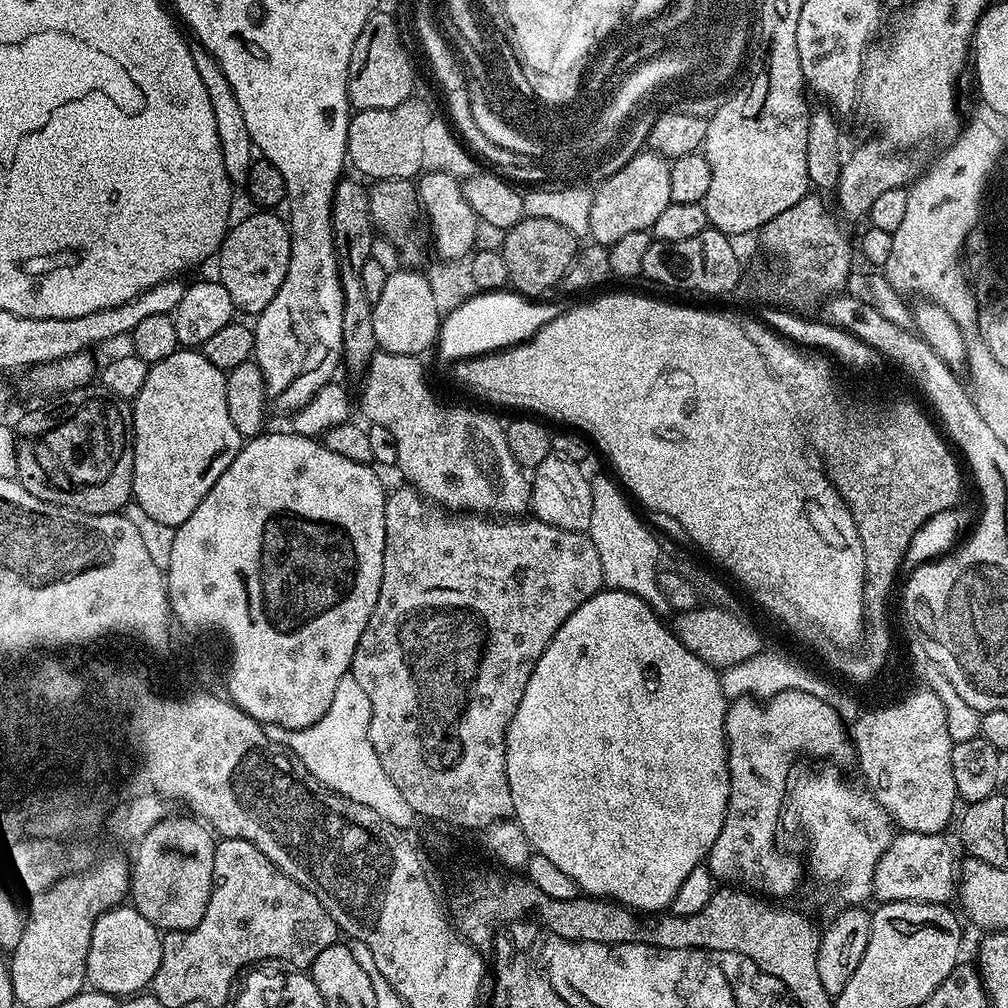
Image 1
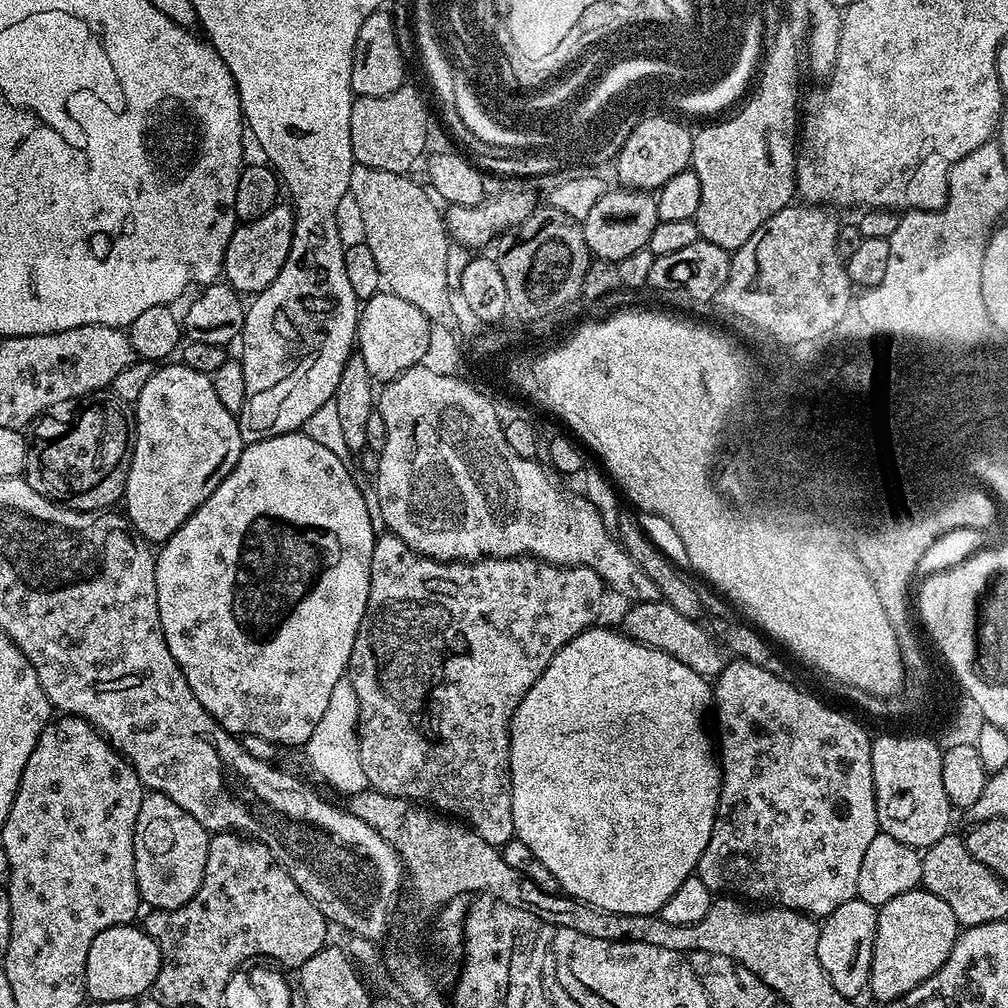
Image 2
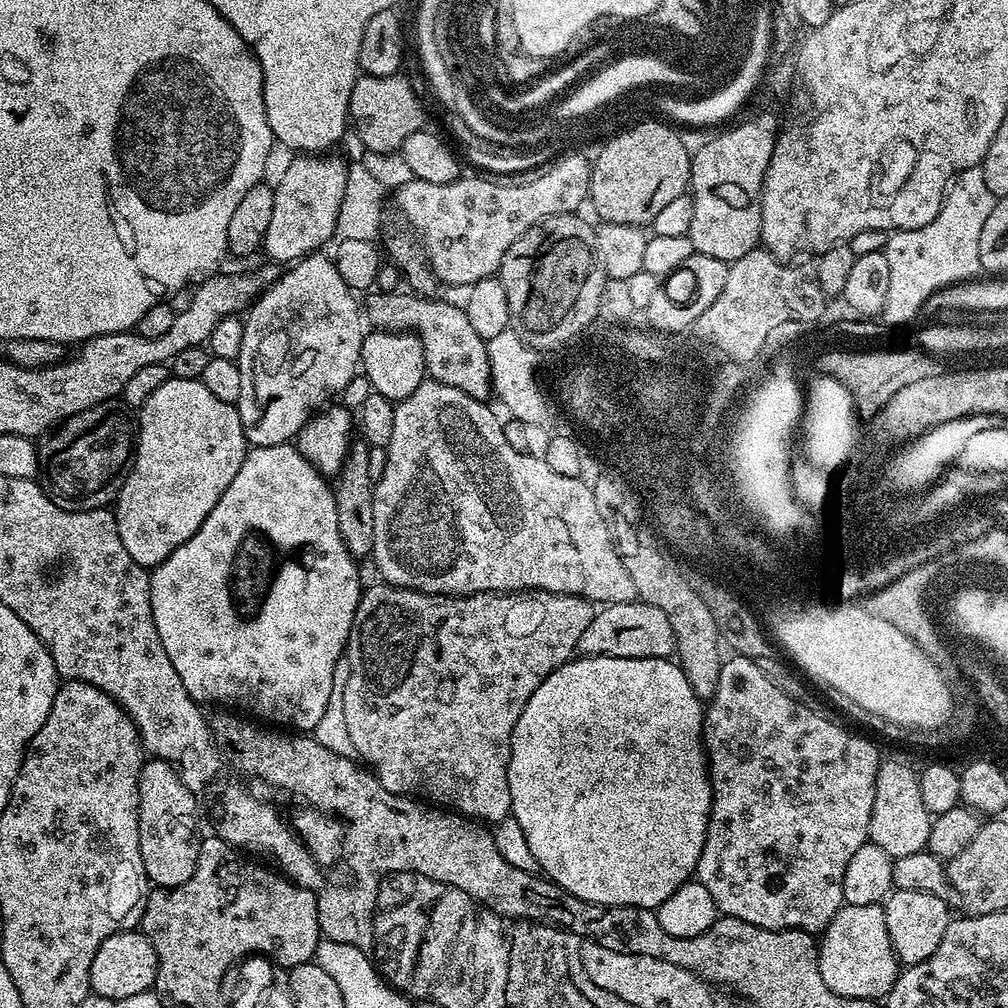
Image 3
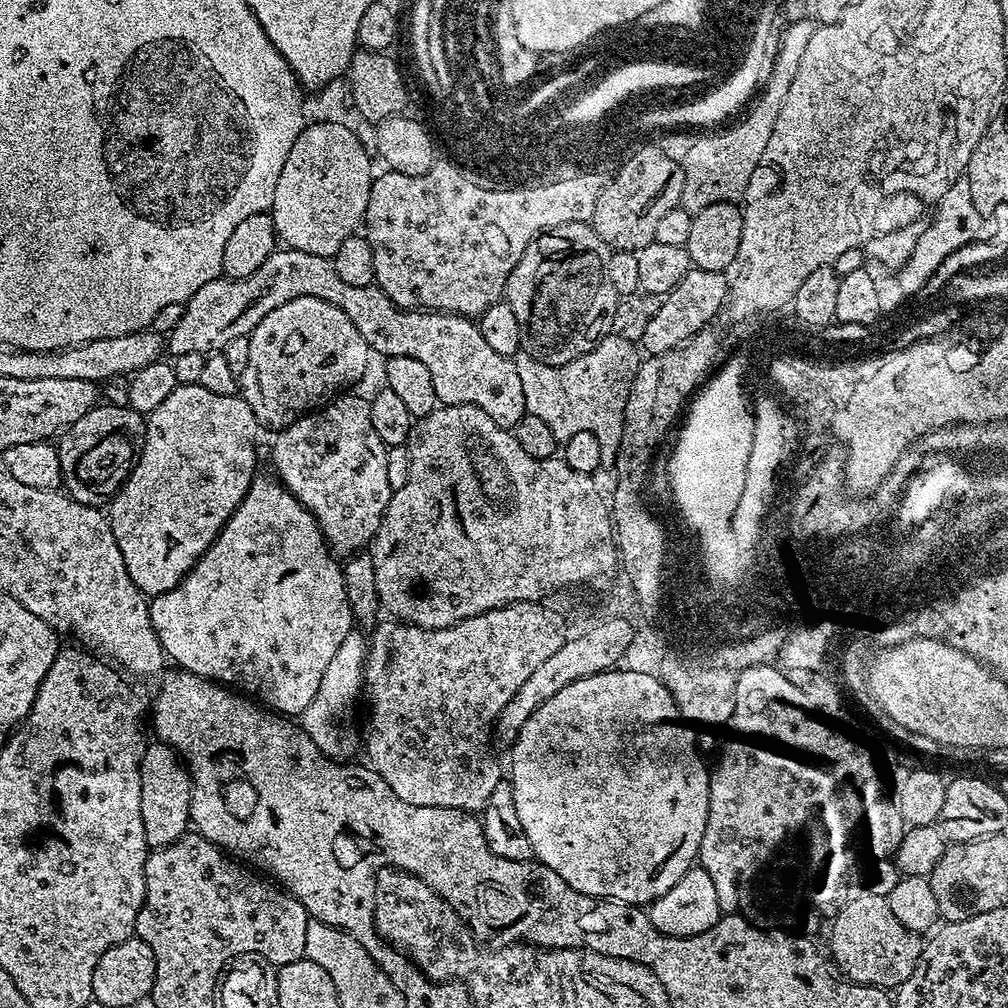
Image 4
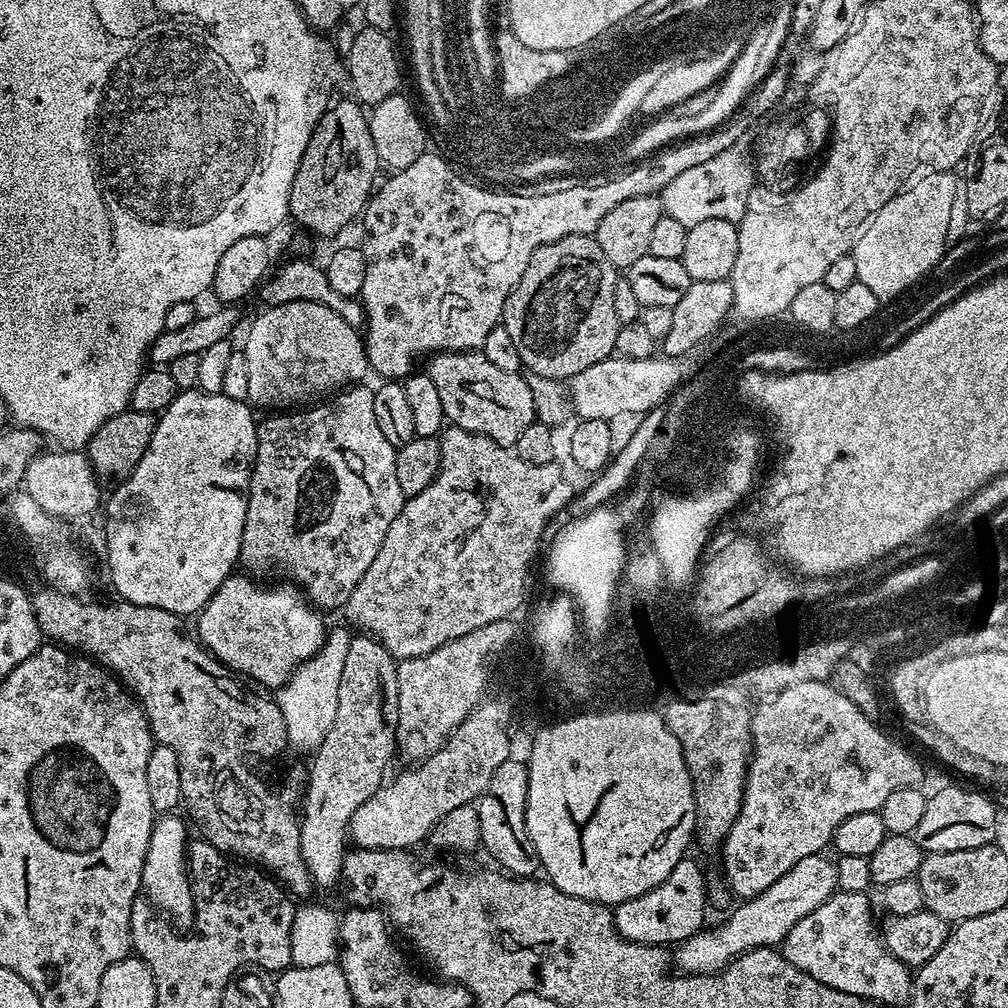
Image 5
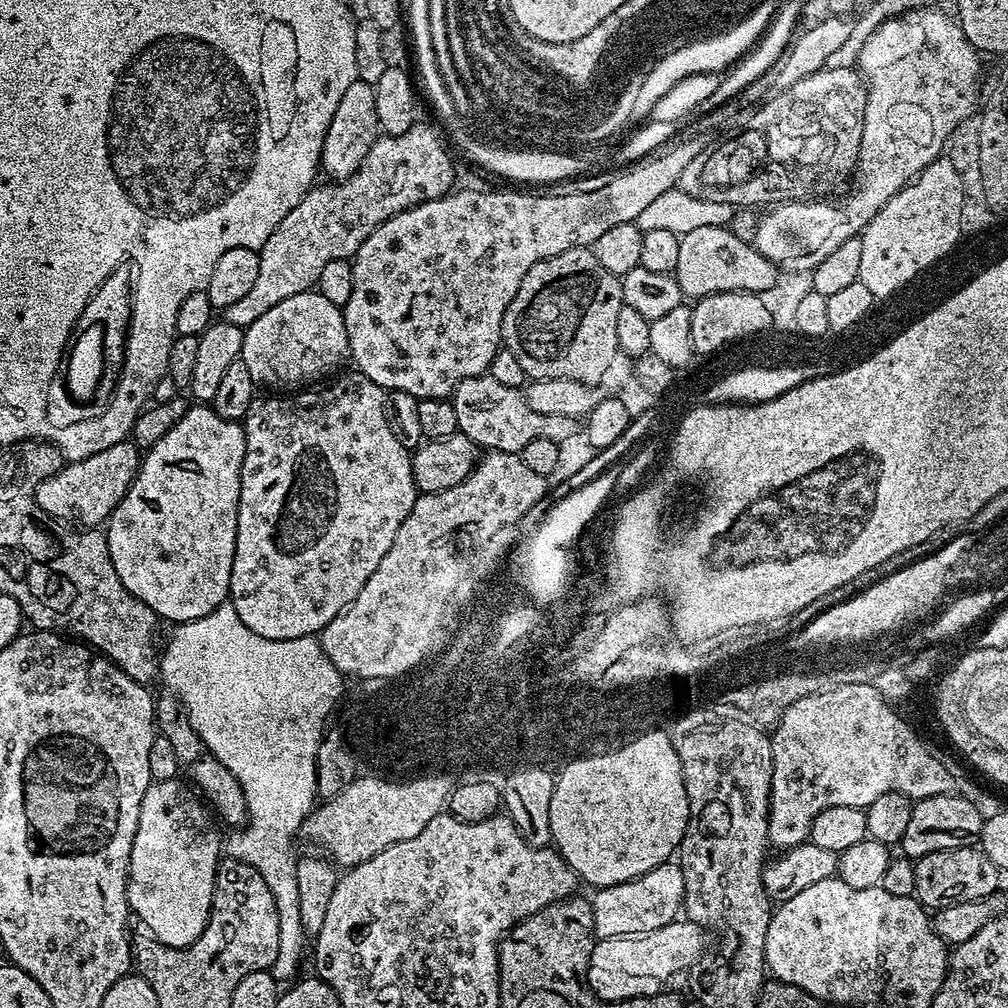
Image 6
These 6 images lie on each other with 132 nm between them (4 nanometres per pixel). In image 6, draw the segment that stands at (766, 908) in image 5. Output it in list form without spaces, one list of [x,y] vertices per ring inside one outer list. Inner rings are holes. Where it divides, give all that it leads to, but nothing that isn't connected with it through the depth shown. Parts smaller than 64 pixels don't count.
[[[677,918],[642,936],[619,936],[609,940],[597,939],[590,954],[588,988],[599,1000],[629,1000],[635,996],[655,996],[671,976],[692,967],[706,951],[705,929],[687,918]]]

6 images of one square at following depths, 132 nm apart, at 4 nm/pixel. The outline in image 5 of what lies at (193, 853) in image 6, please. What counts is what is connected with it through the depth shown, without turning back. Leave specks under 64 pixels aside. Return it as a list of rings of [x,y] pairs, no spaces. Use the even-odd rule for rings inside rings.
[[[164,814],[153,823],[150,846],[146,850],[142,892],[161,913],[167,914],[177,925],[191,925],[194,920],[194,905],[187,857],[190,835],[188,836],[189,825],[181,820],[176,814]]]

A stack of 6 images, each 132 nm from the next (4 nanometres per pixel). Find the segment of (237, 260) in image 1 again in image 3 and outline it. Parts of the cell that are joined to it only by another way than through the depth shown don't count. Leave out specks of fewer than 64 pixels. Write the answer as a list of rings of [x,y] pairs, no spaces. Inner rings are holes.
[[[336,154],[293,155],[280,181],[275,181],[274,211],[270,214],[270,226],[266,230],[262,249],[269,261],[284,266],[303,260],[305,256],[323,249],[323,244],[336,236],[336,223],[339,210],[342,209],[349,165],[332,155]]]

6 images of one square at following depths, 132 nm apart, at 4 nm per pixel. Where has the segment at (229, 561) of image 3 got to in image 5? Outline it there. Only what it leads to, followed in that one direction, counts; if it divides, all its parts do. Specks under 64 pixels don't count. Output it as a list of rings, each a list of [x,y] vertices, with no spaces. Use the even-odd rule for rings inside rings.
[[[233,574],[222,582],[222,586],[212,595],[207,606],[195,617],[195,635],[199,643],[225,668],[241,677],[249,676],[254,683],[261,684],[264,688],[278,690],[292,677],[292,671],[301,662],[313,656],[324,645],[326,627],[324,628],[324,620],[320,617],[323,615],[309,603],[299,588],[263,588],[252,580],[255,579],[248,574]]]

